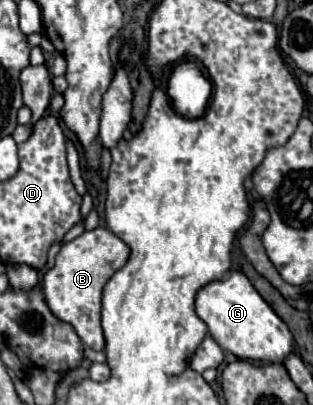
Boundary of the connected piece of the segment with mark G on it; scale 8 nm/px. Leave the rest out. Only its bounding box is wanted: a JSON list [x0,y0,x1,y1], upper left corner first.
[195,272,293,364]

